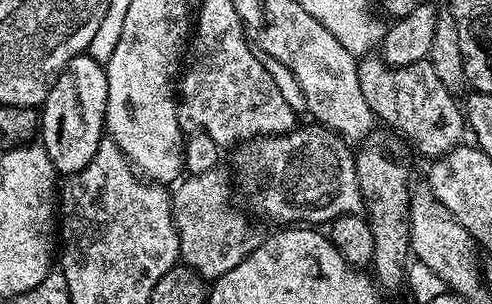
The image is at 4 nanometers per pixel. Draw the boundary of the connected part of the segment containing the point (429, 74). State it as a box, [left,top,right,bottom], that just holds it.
[359,56,465,160]

